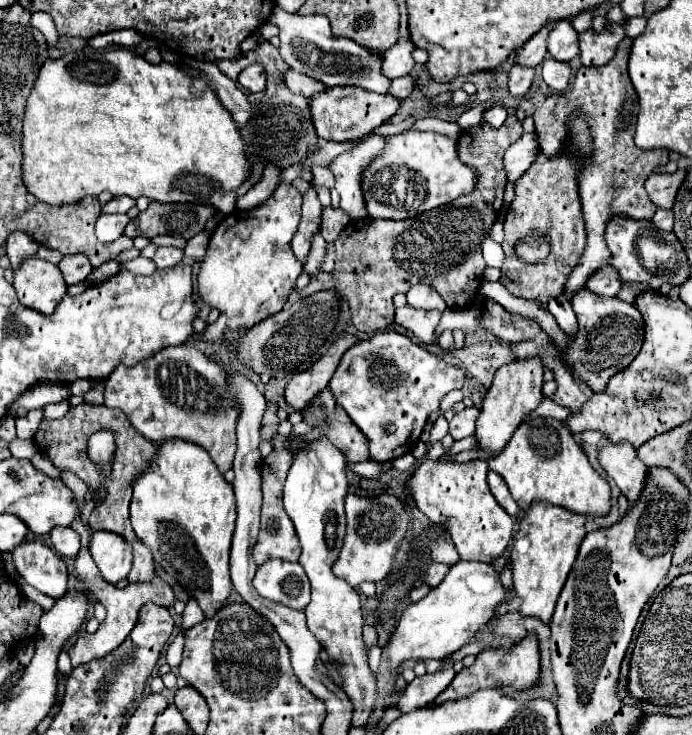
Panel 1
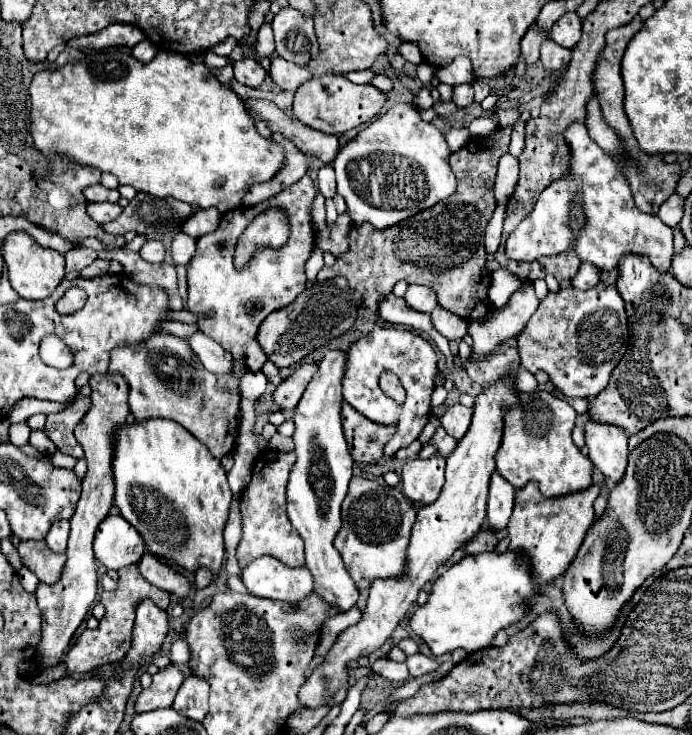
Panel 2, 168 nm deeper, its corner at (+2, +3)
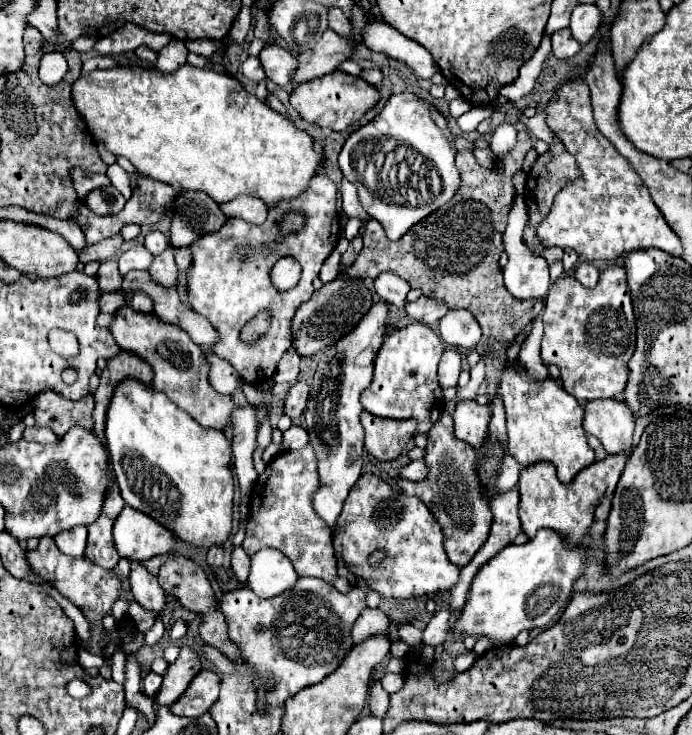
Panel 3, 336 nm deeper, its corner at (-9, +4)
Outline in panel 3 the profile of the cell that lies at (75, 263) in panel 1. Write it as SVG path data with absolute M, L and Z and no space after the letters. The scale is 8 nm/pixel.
M116 235L116 237L110 237L110 239L104 239L96 245L86 245L82 251L80 251L80 261L82 263L90 263L90 261L108 261L108 259L114 259L122 247L124 239L122 235Z

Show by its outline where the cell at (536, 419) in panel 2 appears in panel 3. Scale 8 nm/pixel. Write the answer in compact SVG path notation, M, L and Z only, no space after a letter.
M508 361L502 367L498 395L502 397L506 407L508 453L522 467L534 465L538 461L550 461L556 465L558 479L566 483L596 461L594 451L588 447L586 433L582 429L584 407L556 381L544 379L542 383L538 383L532 377L516 373L514 361Z

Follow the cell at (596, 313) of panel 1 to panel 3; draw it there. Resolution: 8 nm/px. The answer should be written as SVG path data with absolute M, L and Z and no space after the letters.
M612 265L604 269L594 289L582 287L570 275L562 275L544 299L542 321L542 363L560 369L560 379L568 393L582 403L622 397L628 381L628 361L636 345L636 319L624 267Z

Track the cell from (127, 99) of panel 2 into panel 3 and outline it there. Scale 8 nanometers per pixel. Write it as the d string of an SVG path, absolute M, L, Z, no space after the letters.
M116 65L112 69L96 69L96 71L90 71L90 73L84 73L82 77L78 77L72 85L72 101L74 101L74 107L76 111L80 113L80 117L84 119L84 123L88 125L88 131L92 133L94 141L96 143L102 143L110 153L114 153L116 157L126 157L134 167L136 167L136 173L140 173L140 177L150 177L150 179L156 179L156 181L162 181L166 185L172 185L174 189L182 191L182 189L190 189L190 191L204 191L206 195L210 195L216 203L228 203L232 201L234 197L238 195L254 195L254 197L260 197L262 201L266 201L266 205L272 205L280 199L292 199L292 197L298 197L310 177L314 175L316 167L320 165L320 155L314 151L312 147L312 137L306 133L306 131L300 131L294 127L292 121L288 121L286 117L278 115L274 109L270 109L266 103L262 103L260 99L256 99L254 95L250 95L244 85L240 81L236 81L234 77L230 75L224 75L224 73L216 73L208 67L192 67L192 65L182 65L178 71L174 73L162 73L154 67L150 69L144 69L140 65Z

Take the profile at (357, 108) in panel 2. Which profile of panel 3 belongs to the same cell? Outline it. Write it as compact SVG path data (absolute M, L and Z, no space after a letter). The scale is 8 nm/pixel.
M344 71L328 73L324 77L318 77L316 81L300 83L290 95L290 103L300 113L302 119L318 127L328 127L332 131L346 131L350 125L360 121L370 109L374 109L378 101L380 91L374 85L366 83L364 79L352 77Z

